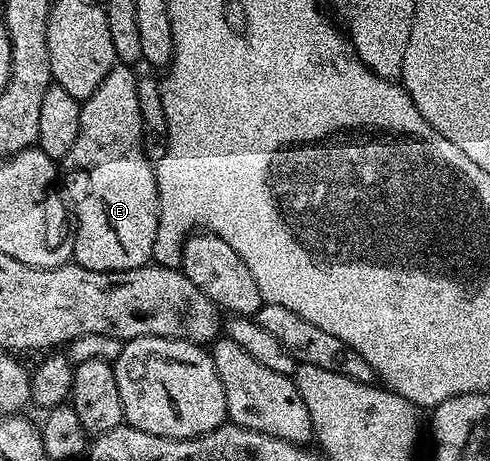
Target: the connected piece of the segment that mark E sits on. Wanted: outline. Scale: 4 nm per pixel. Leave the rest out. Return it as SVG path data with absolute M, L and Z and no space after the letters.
M115 62L114 68L100 81L96 93L92 93L88 98L81 100L82 112L80 113L80 133L76 137L76 142L72 149L67 153L64 163L65 166L79 167L86 171L86 179L90 182L90 192L82 199L78 211L76 207L76 226L74 227L74 257L73 262L80 264L84 269L93 271L127 271L137 267L147 266L151 262L154 253L154 242L158 232L158 176L155 164L151 163L150 158L144 153L142 148L142 118L140 117L140 93L138 92L139 76L134 75L133 66Z

